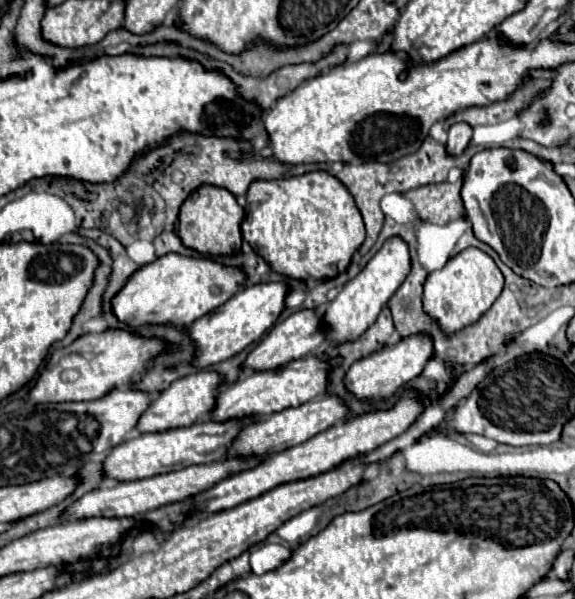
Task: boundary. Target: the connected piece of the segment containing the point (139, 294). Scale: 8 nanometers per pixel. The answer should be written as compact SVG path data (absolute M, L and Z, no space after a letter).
M167 253L149 265L143 265L113 299L113 311L119 321L133 327L143 323L191 325L199 317L215 311L245 287L245 271L237 265L225 265L209 257L185 257Z

